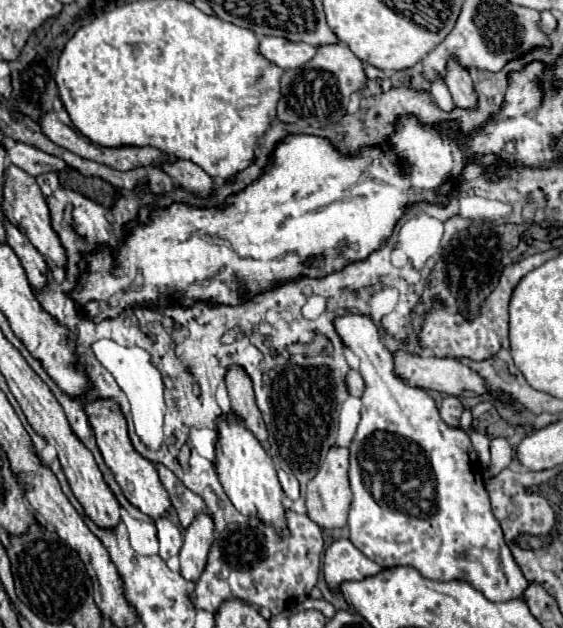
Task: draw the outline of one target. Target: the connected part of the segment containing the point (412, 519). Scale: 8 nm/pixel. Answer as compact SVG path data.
M351 312L339 316L335 328L345 346L359 356L359 372L367 384L365 394L361 396L361 422L355 442L349 448L349 482L353 500L347 526L353 546L381 568L411 566L429 580L463 580L481 590L483 596L493 602L521 598L527 580L511 556L501 524L491 510L489 494L481 476L483 470L479 468L477 452L473 450L469 436L461 428L451 428L441 420L437 404L427 390L405 386L405 382L397 378L397 372L393 370L393 354L381 346L375 320Z

